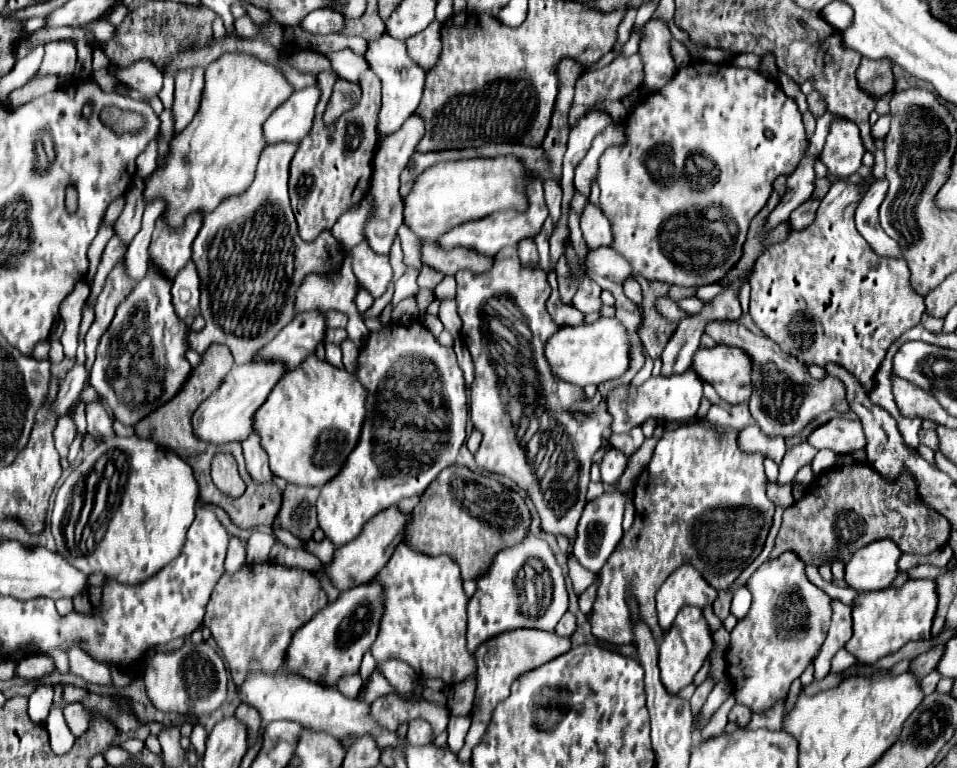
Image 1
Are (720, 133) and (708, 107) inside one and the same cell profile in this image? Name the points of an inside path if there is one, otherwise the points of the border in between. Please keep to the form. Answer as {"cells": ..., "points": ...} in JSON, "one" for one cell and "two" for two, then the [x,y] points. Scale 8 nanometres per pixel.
{"cells":"one","points":[[712,121]]}

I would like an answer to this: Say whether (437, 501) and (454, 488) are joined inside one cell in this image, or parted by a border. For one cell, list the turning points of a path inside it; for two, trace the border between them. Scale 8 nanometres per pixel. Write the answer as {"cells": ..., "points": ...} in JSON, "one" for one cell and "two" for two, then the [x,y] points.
{"cells":"one","points":[[447,496]]}

